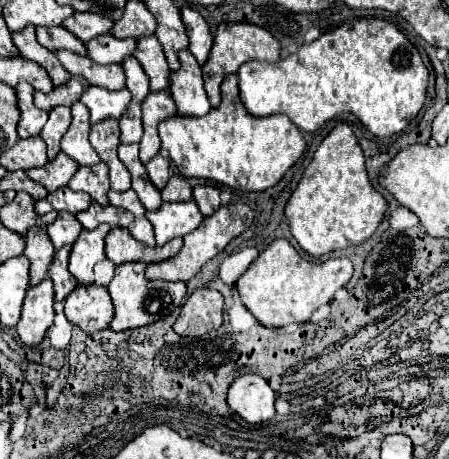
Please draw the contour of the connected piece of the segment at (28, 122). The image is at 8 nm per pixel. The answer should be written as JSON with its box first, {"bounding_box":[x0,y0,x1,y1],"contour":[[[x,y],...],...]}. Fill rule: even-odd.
{"bounding_box":[16,82,48,138],"contour":[[[20,82],[16,86],[16,94],[20,94],[20,124],[18,124],[18,134],[20,138],[32,138],[32,136],[40,136],[46,120],[48,120],[48,112],[38,110],[34,106],[34,88],[28,82]]]}

